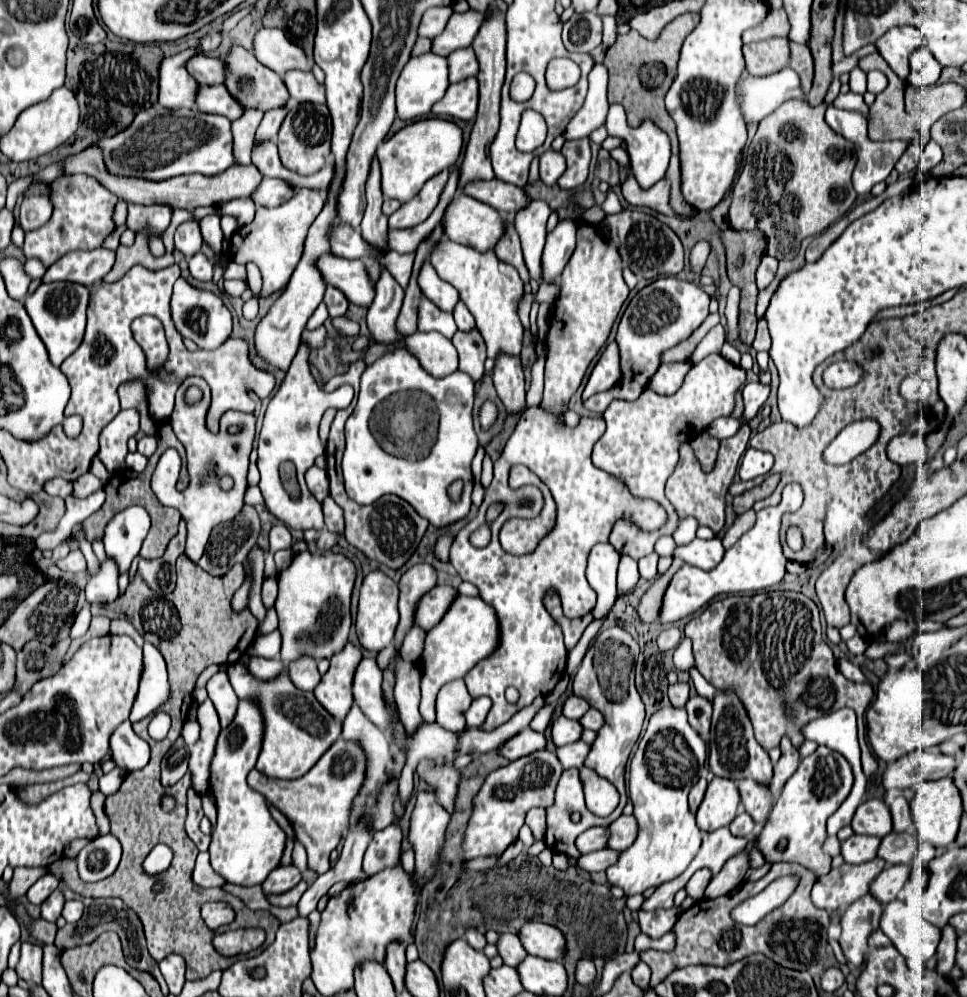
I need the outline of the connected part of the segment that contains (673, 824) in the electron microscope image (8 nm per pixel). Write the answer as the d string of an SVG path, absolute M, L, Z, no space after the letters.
M666 706L652 714L648 728L630 764L630 800L638 818L638 838L634 846L620 854L620 860L606 870L608 882L620 886L626 896L644 894L652 886L680 876L698 854L702 832L688 810L688 792L706 766L706 742L688 724L684 708Z

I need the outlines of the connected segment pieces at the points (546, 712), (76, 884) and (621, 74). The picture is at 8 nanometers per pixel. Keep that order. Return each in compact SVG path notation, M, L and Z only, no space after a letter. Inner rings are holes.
M556 704L544 706L544 708L534 716L534 720L530 722L530 728L536 730L536 732L546 732L546 730L550 728L552 718L554 718L554 710L556 710Z
M148 718L140 720L134 724L134 732L146 740L152 748L152 758L150 762L136 772L128 772L122 780L122 786L118 788L116 794L110 794L106 798L106 814L110 816L112 822L112 834L122 842L124 854L122 860L116 868L116 872L110 878L98 880L98 882L82 882L78 878L76 868L70 866L70 860L62 858L56 864L50 866L50 872L56 874L58 878L62 876L62 880L68 884L70 890L74 890L80 896L94 896L94 898L120 898L124 900L130 908L134 908L134 912L138 914L138 918L144 924L146 930L146 940L148 940L148 950L152 954L154 960L162 960L168 954L180 954L186 960L186 980L194 980L194 978L204 978L214 970L224 970L224 966L232 966L234 958L222 956L218 954L218 950L212 944L212 938L216 932L224 932L224 930L238 930L238 928L264 928L266 930L266 944L270 944L274 940L274 934L280 926L278 918L274 918L270 912L260 910L260 912L252 912L248 910L238 898L226 894L220 888L200 888L192 882L192 870L194 870L194 860L198 856L198 848L196 844L188 838L186 830L184 830L184 822L186 822L186 792L188 788L192 788L192 774L188 772L176 786L164 788L158 782L158 774L160 774L160 756L166 754L166 738L160 742L154 742L148 732ZM162 794L170 794L178 804L176 810L172 814L166 814L160 808L160 798ZM156 844L168 844L174 850L174 860L170 864L170 868L166 870L166 876L162 876L162 884L164 888L160 892L152 890L152 878L144 874L142 870L142 862L148 856L148 852L156 846ZM206 902L226 902L234 908L236 918L230 926L220 928L220 930L210 930L206 926L206 922L202 922L200 916L200 908Z
M682 14L662 30L658 40L646 40L636 30L630 30L626 36L618 36L616 44L608 48L606 58L604 58L604 64L610 72L608 102L624 106L630 128L640 126L644 118L650 118L652 122L656 122L656 126L660 126L660 110L662 110L662 126L660 128L670 136L674 154L678 154L678 136L676 136L674 120L670 118L670 114L664 108L664 94L668 92L672 80L676 78L676 68L678 68L678 56L680 56L682 42L698 26L698 22L700 22L700 14ZM642 66L652 68L652 84L646 84L646 86L642 84L642 80L640 80L640 68ZM654 70L656 70L656 76L654 76ZM644 98L646 98L646 104L644 104Z

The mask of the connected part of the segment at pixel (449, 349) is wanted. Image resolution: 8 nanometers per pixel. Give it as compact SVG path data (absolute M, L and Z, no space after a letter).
M416 332L402 340L402 348L408 350L434 378L444 378L458 370L458 352L454 350L454 344L438 332Z

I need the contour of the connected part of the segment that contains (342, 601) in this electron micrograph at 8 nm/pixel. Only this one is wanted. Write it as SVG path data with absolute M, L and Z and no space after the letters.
M304 550L294 554L290 566L278 574L276 612L282 632L282 662L292 662L302 656L314 656L316 660L332 658L344 648L352 626L350 598L354 582L356 566L344 554L332 550Z

